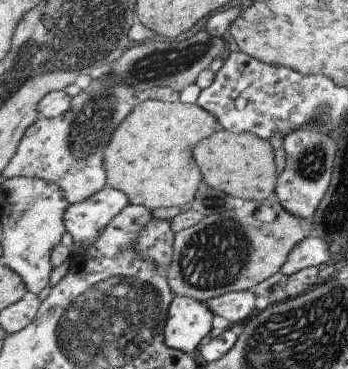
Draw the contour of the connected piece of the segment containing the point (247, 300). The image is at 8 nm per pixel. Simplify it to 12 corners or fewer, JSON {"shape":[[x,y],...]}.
{"shape":[[253,290],[204,303],[230,325],[246,323],[263,307]]}

